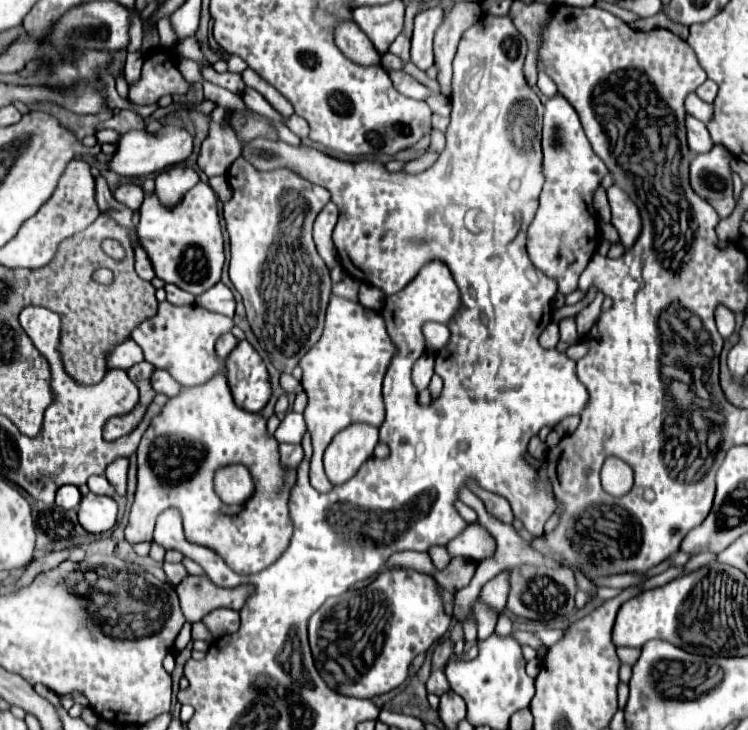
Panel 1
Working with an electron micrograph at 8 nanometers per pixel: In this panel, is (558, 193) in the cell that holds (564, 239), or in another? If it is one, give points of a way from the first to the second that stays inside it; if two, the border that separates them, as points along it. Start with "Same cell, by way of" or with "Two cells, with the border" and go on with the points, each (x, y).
Same cell, by way of (575, 228)

